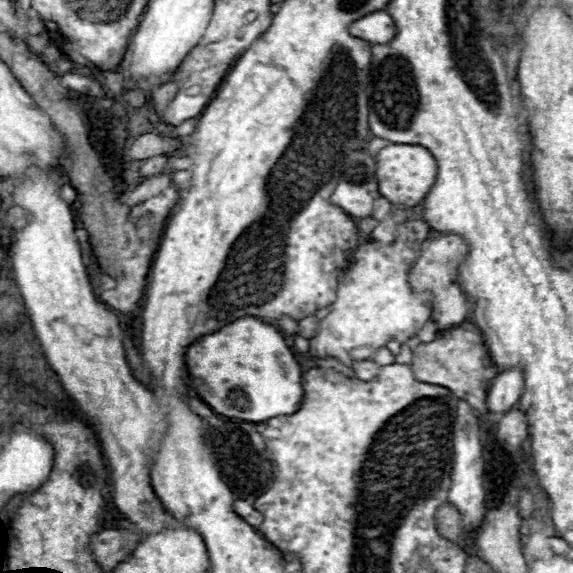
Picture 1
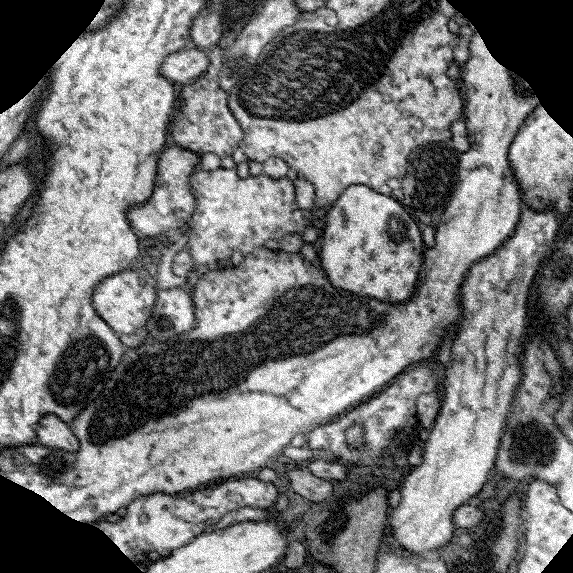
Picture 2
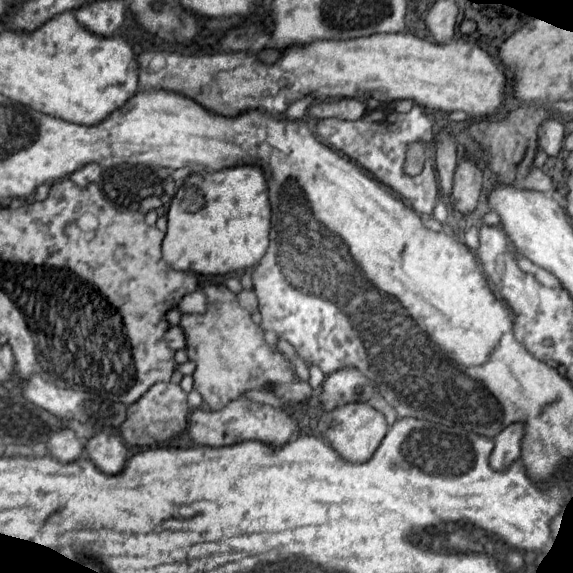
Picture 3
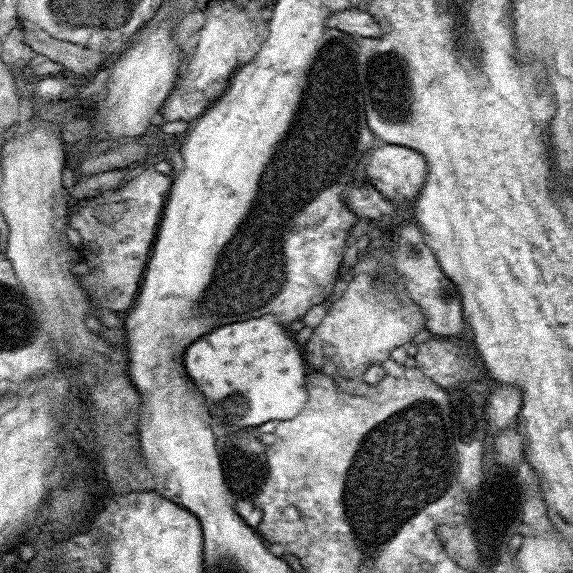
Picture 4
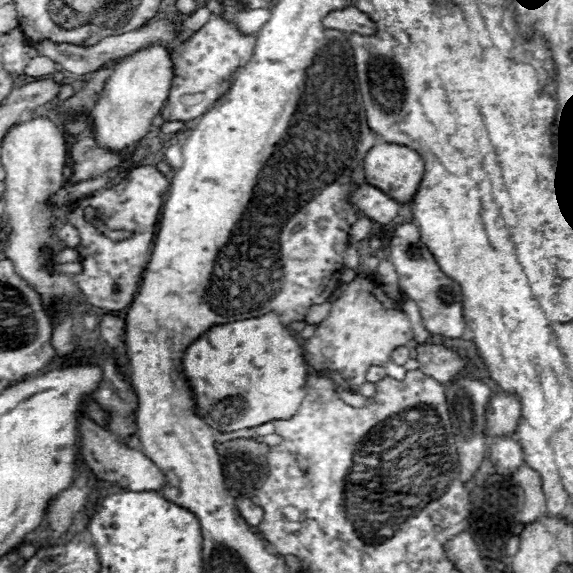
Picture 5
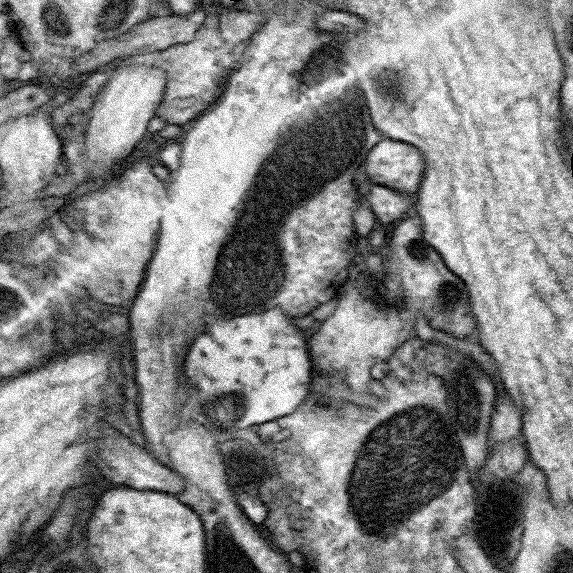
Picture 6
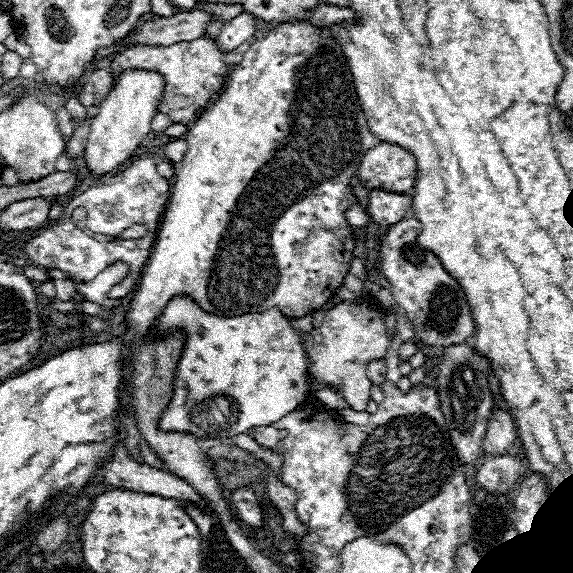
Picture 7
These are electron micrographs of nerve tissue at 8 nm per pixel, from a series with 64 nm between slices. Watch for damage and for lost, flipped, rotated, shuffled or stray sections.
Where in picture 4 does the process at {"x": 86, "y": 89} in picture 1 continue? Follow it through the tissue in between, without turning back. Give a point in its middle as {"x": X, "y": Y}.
{"x": 51, "y": 89}

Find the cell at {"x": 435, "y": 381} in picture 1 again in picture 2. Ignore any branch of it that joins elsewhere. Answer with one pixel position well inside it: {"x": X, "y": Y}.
{"x": 203, "y": 121}

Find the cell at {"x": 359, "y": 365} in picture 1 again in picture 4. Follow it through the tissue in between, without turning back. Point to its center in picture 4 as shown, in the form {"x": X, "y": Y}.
{"x": 373, "y": 376}

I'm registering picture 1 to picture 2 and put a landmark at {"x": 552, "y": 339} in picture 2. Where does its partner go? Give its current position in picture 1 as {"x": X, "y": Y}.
{"x": 48, "y": 414}

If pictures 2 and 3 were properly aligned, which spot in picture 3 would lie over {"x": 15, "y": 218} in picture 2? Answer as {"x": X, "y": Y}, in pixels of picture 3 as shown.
{"x": 313, "y": 565}

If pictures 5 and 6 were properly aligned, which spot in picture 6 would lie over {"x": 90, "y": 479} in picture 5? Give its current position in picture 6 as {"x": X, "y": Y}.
{"x": 94, "y": 476}

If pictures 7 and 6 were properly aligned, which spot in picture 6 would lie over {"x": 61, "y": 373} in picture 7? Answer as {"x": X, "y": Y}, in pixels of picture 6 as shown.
{"x": 65, "y": 370}

